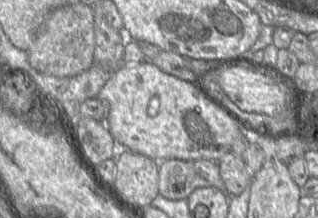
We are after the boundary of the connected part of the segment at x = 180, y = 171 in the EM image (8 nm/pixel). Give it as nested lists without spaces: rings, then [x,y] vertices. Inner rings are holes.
[[[167,159],[158,163],[159,194],[166,199],[187,199],[194,190],[203,187],[227,193],[218,161]]]

